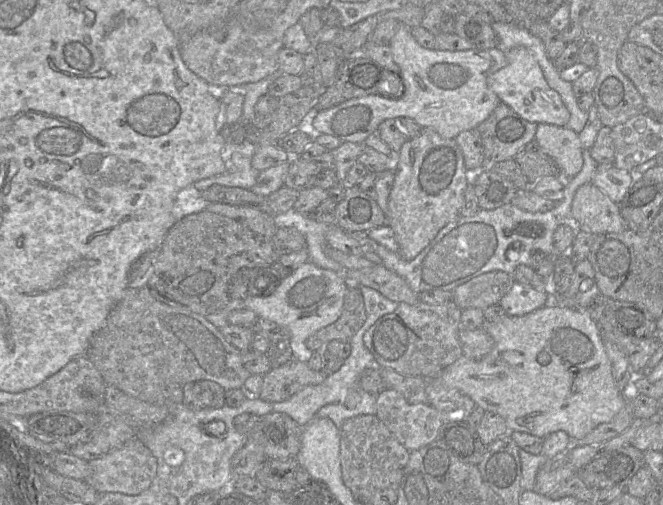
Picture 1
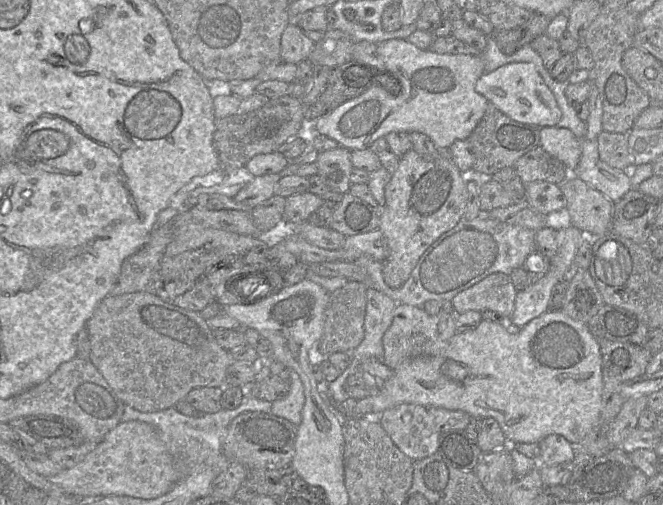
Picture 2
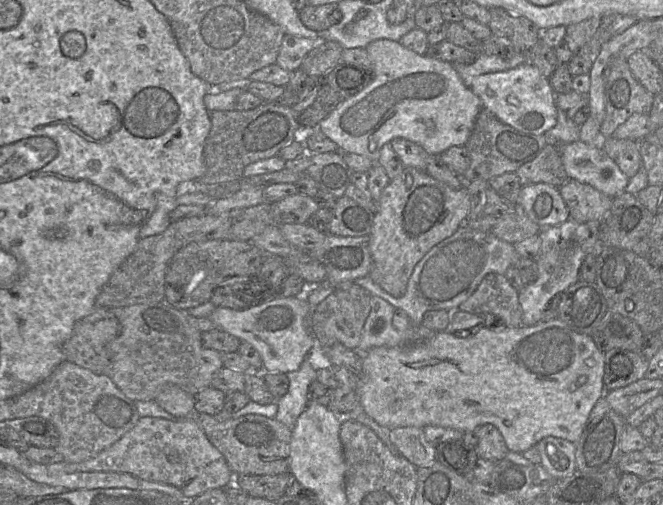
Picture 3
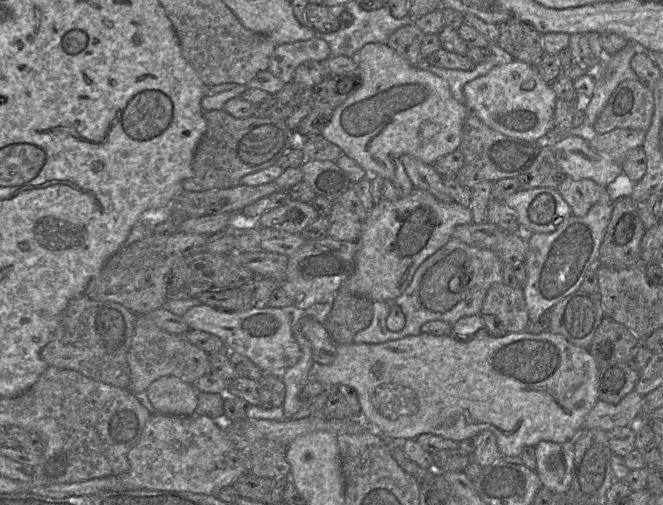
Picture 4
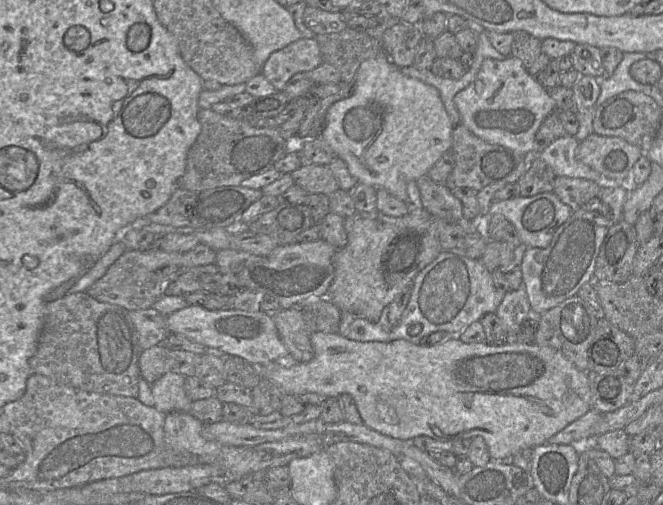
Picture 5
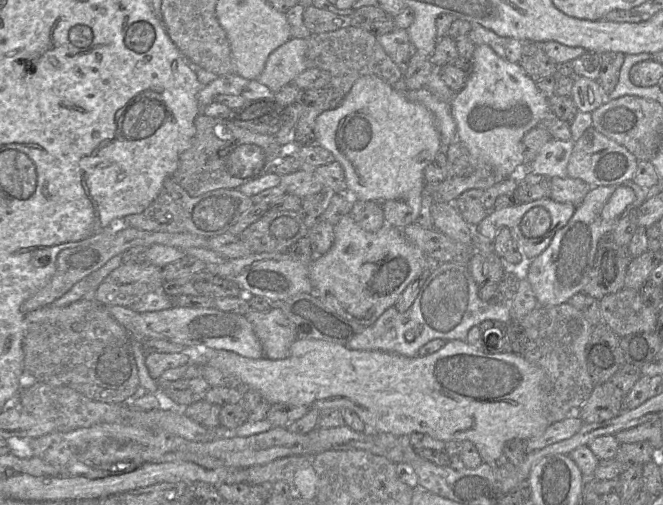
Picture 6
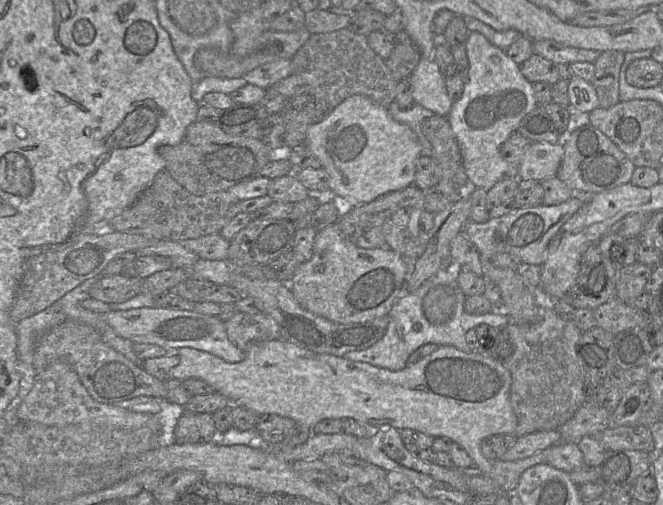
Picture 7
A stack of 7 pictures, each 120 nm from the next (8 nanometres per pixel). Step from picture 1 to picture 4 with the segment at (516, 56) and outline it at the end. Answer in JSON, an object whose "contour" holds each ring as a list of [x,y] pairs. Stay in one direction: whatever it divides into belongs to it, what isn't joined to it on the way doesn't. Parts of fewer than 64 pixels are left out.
{"contour":[[[512,62],[492,68],[486,75],[467,82],[463,88],[465,105],[485,125],[506,136],[537,141],[553,127],[556,94],[534,66]]]}

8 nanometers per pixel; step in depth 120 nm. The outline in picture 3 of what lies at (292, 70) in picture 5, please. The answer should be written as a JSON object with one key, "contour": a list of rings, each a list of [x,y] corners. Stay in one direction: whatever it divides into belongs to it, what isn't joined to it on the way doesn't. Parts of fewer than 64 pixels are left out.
{"contour":[[[286,34],[276,64],[289,72],[294,72],[301,67],[304,58],[309,52],[320,47],[326,41],[321,37],[310,39]]]}

